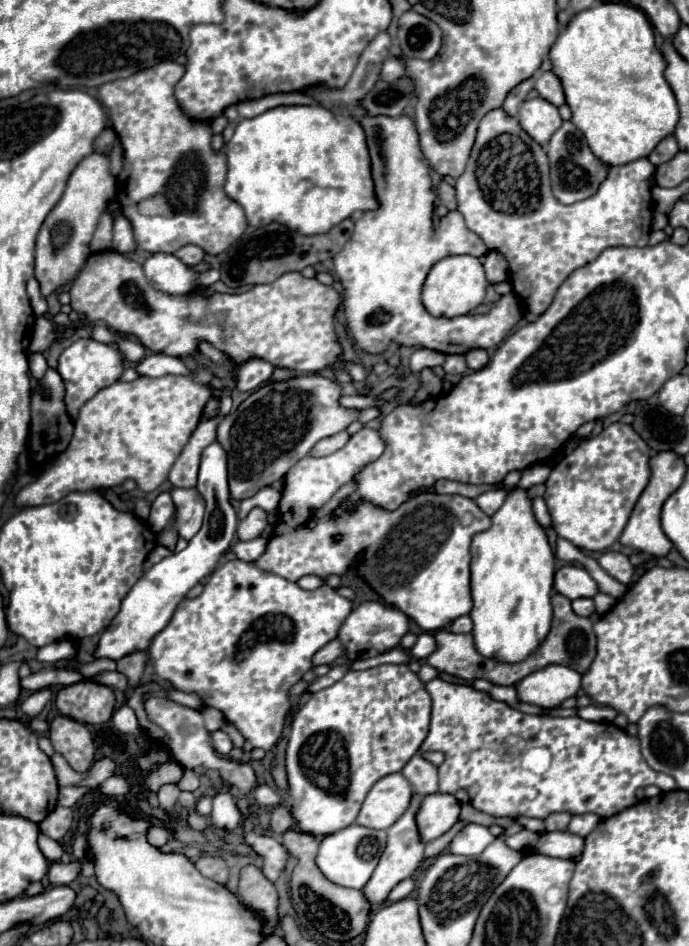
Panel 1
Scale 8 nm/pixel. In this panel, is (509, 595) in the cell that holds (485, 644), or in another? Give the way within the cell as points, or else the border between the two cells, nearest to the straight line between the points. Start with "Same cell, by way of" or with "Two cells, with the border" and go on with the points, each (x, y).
Same cell, by way of (480, 637)

